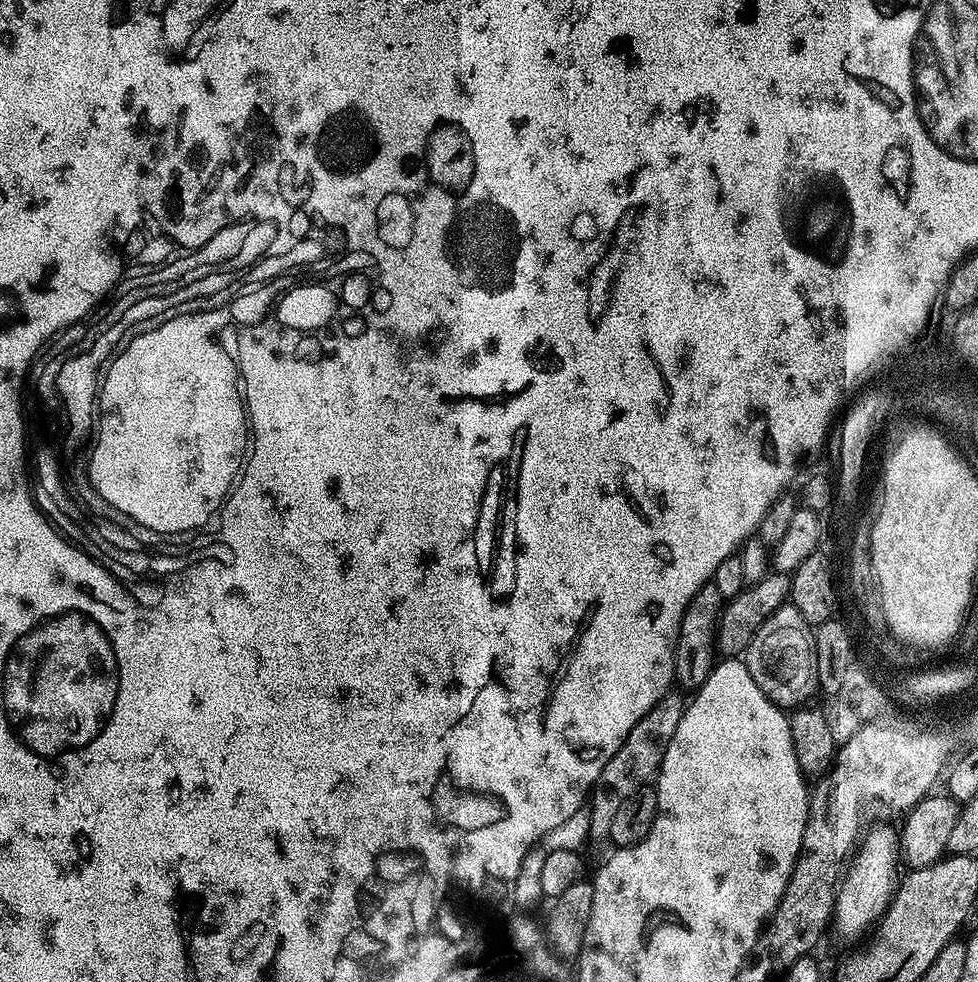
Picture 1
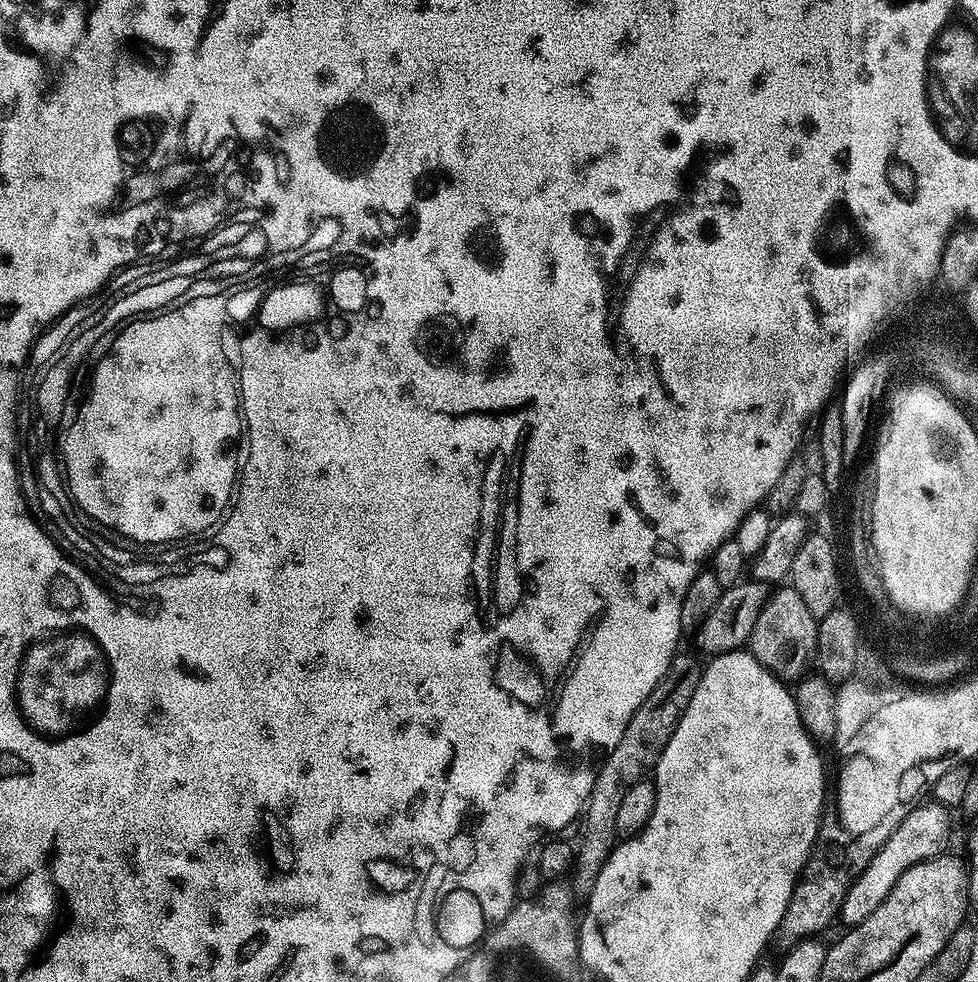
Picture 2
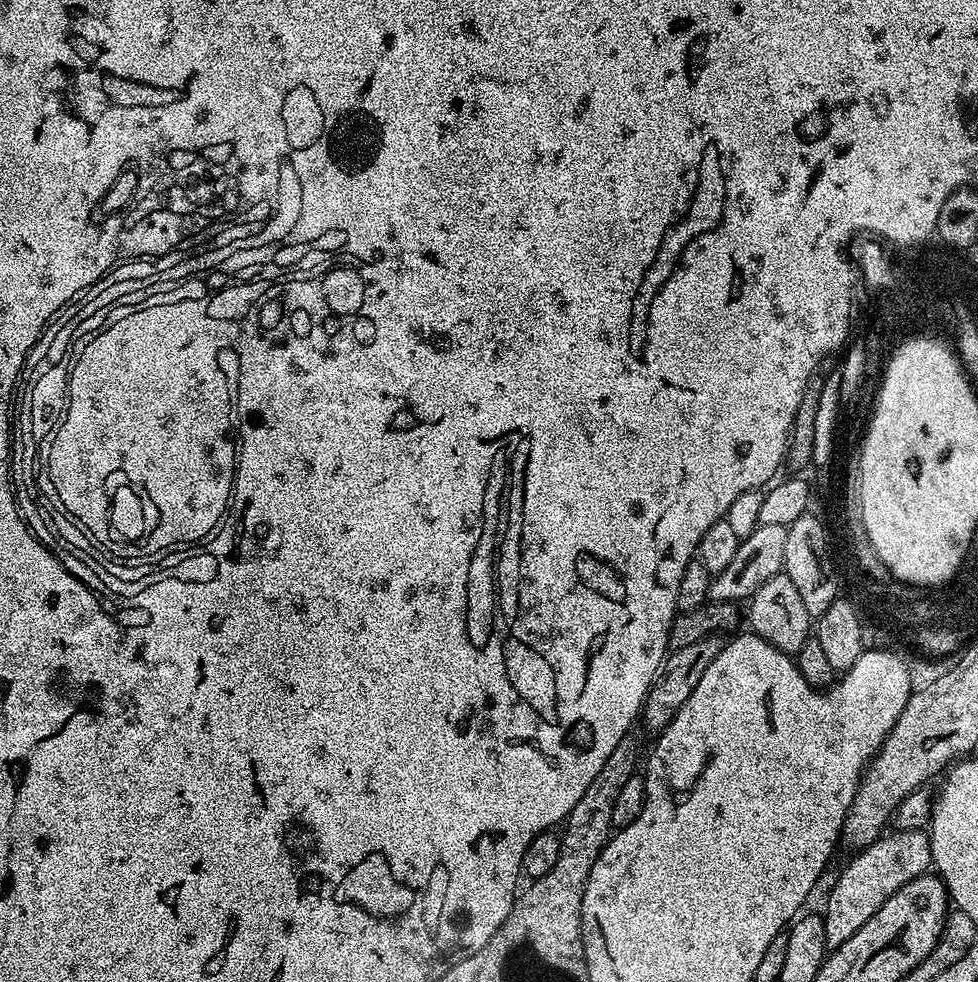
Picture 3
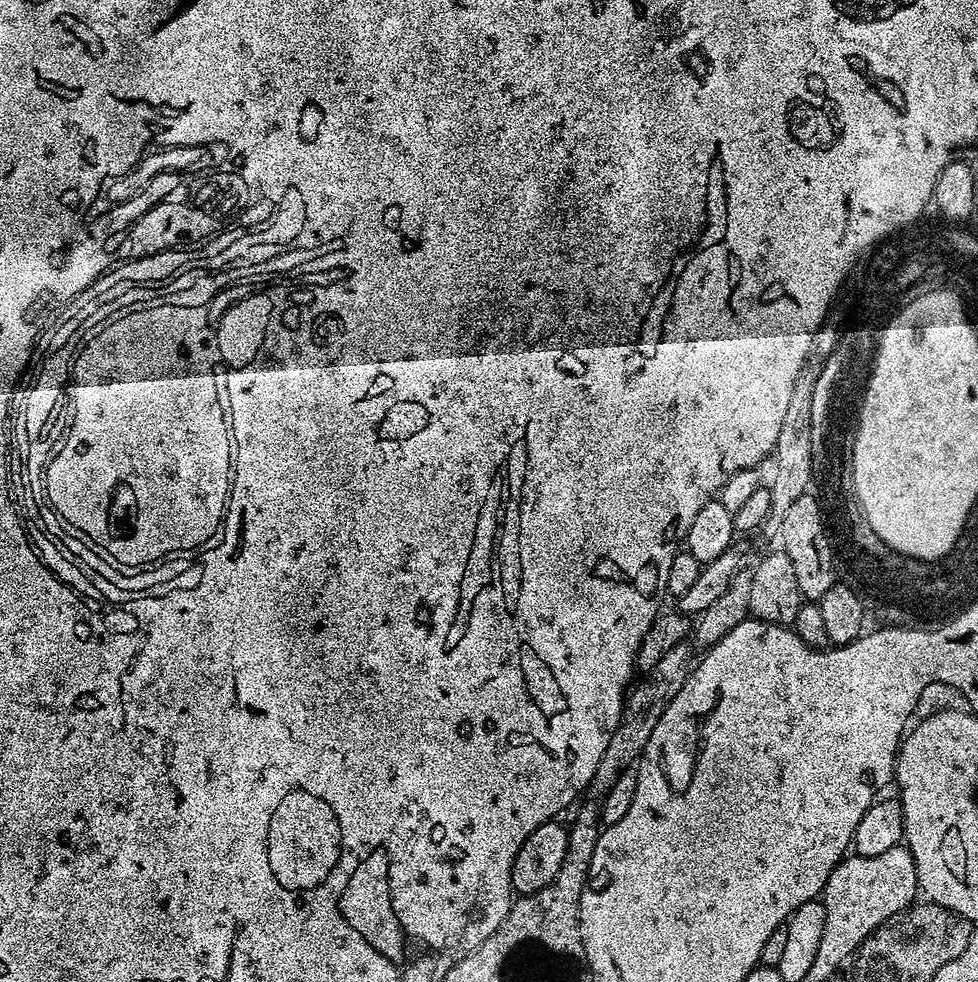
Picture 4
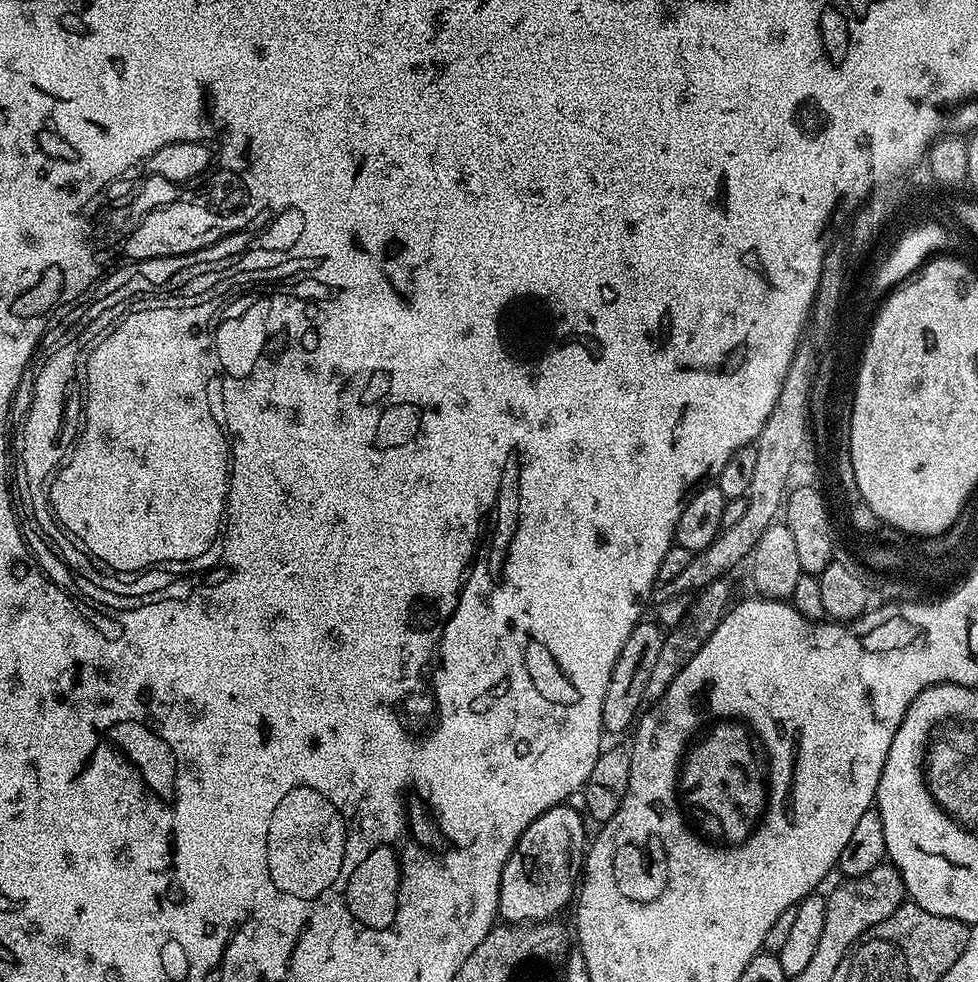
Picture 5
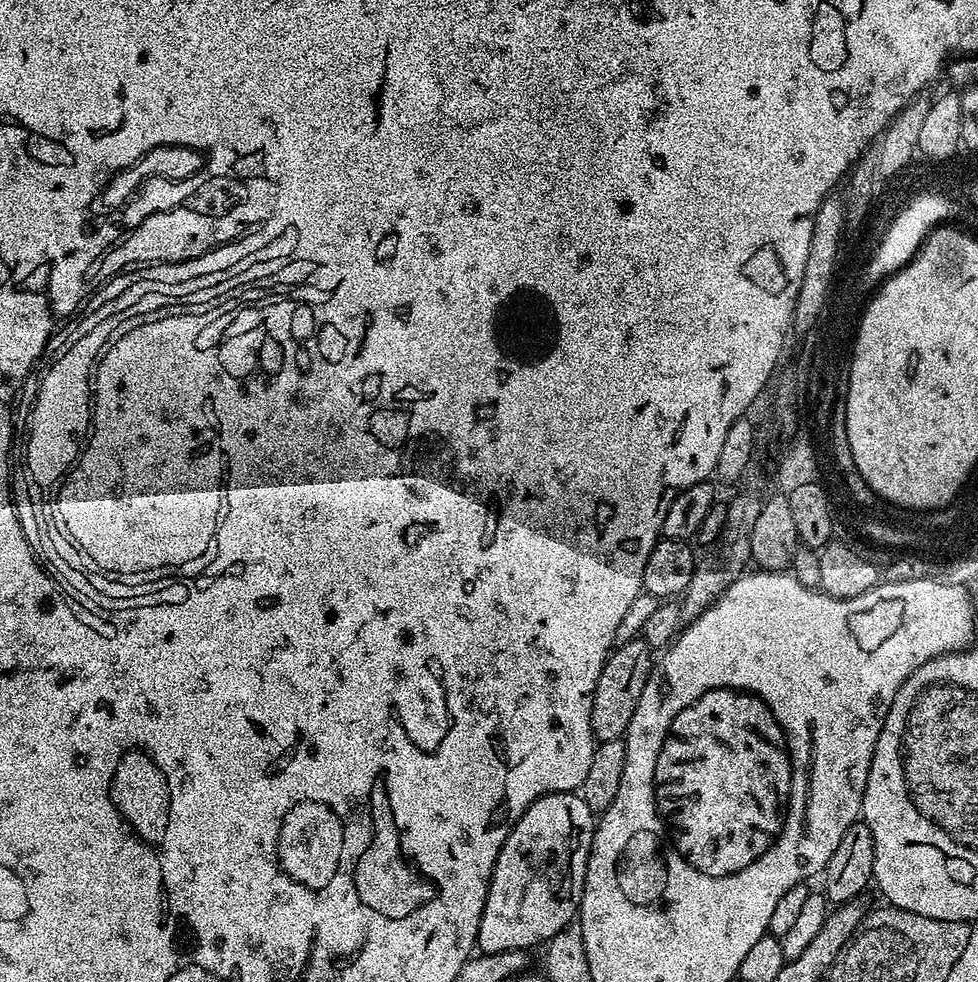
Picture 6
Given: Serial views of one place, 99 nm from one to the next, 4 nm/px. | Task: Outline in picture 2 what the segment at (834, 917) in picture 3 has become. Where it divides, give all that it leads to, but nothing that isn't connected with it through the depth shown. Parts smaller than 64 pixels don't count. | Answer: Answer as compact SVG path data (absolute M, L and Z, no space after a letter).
M935 802L921 803L913 808L910 814L906 814L898 830L894 830L894 834L886 838L878 854L870 858L866 870L862 870L862 874L849 884L848 893L840 907L839 923L844 923L844 926L862 923L878 906L882 905L883 900L890 894L891 888L898 882L898 878L906 873L906 870L910 870L916 863L926 862L941 855L948 848L948 835L952 832L952 824L948 821L948 816L950 816L949 809Z

